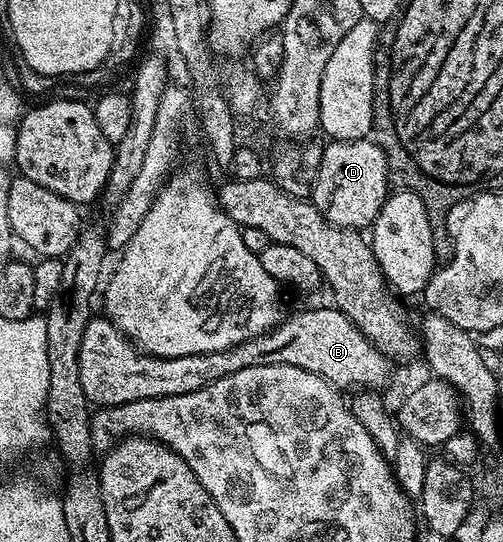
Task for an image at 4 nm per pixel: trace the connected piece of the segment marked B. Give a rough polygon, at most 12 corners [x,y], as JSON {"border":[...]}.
{"border":[[334,306],[232,348],[161,358],[106,315],[81,338],[88,404],[193,394],[284,364],[382,390],[392,361]]}

